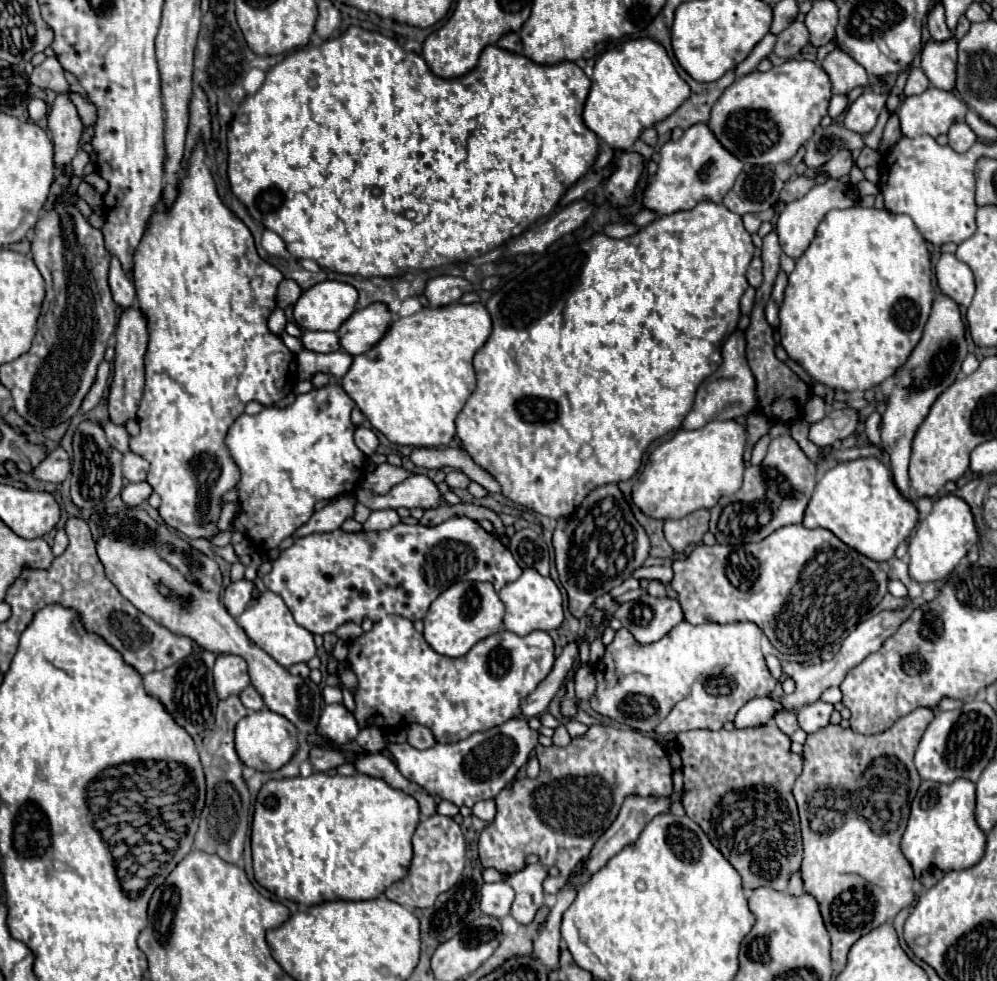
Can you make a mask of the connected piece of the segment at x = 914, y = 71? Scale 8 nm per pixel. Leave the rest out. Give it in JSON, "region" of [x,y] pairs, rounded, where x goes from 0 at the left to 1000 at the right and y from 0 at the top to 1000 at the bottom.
{"region":[[[913,67],[913,75],[911,75],[911,82],[909,82],[907,96],[909,96],[909,98],[915,98],[915,96],[925,96],[931,88],[933,88],[933,84],[931,84],[929,75],[925,73],[925,69]]]}

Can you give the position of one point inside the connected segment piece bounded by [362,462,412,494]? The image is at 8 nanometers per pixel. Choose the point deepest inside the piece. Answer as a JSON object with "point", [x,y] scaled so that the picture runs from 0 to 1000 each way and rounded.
{"point":[386,485]}

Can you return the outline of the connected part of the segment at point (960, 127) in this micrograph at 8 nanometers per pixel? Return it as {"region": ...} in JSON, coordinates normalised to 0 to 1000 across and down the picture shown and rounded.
{"region":[[[957,124],[951,133],[951,147],[959,155],[969,155],[979,145],[979,137],[969,124]]]}

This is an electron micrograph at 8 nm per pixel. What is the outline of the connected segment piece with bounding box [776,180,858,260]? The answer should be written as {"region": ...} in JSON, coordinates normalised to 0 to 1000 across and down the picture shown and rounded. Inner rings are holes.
{"region":[[[830,183],[826,188],[818,188],[818,190],[814,190],[814,194],[806,202],[790,206],[786,210],[786,214],[782,216],[782,222],[778,228],[778,236],[780,236],[782,251],[784,251],[786,259],[790,259],[796,265],[802,263],[802,259],[812,251],[816,236],[818,236],[818,230],[828,220],[828,216],[832,216],[837,212],[855,212],[859,208],[861,208],[861,198],[857,196],[855,190],[845,188],[843,183]]]}

